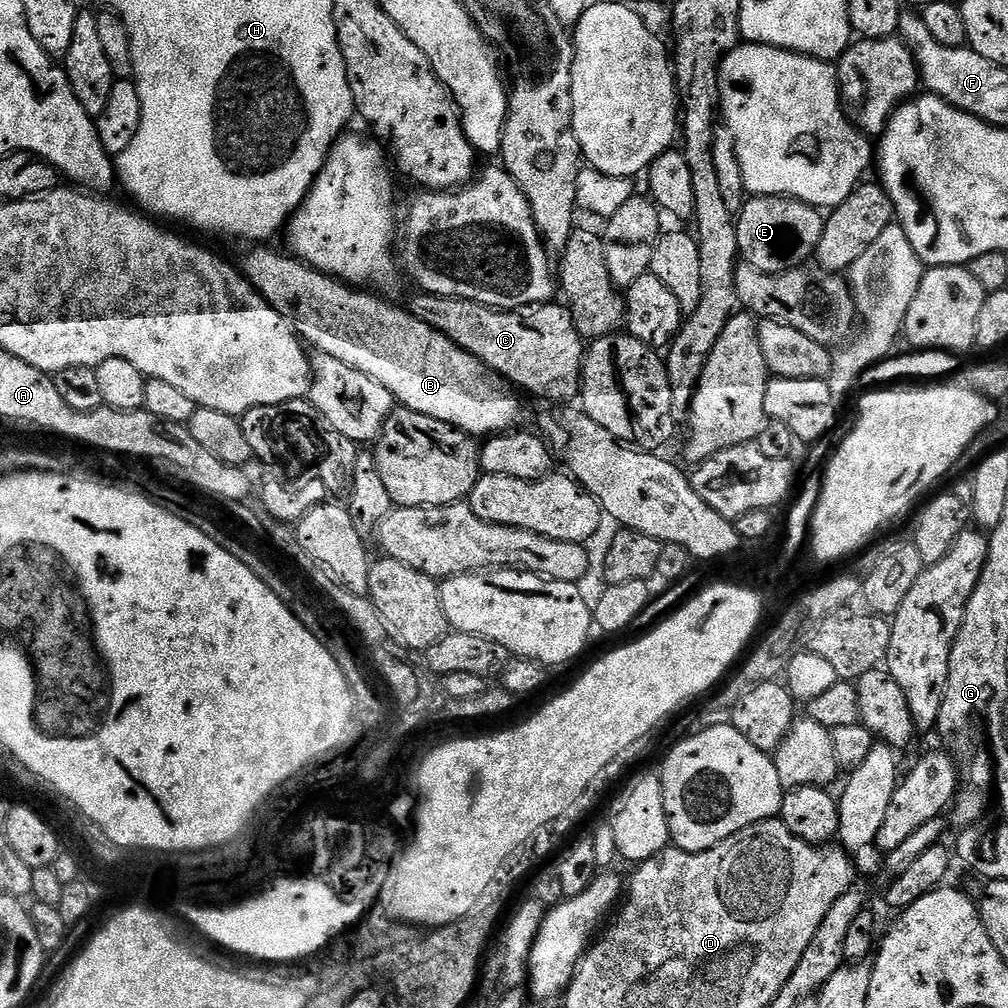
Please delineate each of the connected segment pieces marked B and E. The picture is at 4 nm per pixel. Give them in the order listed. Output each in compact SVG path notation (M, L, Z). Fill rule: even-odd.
M256 246L252 253L244 260L243 275L252 283L253 288L260 293L260 297L270 307L281 316L282 319L288 321L292 326L292 331L300 337L305 345L311 346L316 352L325 352L330 354L330 358L338 358L338 362L346 362L346 366L354 366L354 370L358 370L362 374L366 374L366 378L370 378L374 382L378 382L382 386L386 386L386 390L390 390L390 394L396 399L397 405L410 409L411 412L418 414L426 414L430 418L438 418L442 422L446 422L452 428L457 428L459 432L463 432L473 438L487 438L493 434L499 434L515 429L516 424L520 420L520 404L508 392L499 392L492 385L494 379L493 373L485 367L485 364L478 359L477 356L470 355L466 350L462 350L451 340L446 334L442 334L438 330L434 330L430 326L426 326L426 322L418 322L418 318L414 318L403 307L395 308L392 304L387 304L384 300L379 300L376 296L371 296L371 291L357 290L351 284L345 284L343 280L338 280L334 276L328 276L325 272L319 272L317 268L312 268L305 264L303 260L297 260L291 254L283 256L280 252L271 252L268 246Z
M752 196L745 199L744 207L736 216L738 230L738 250L743 263L754 266L754 270L782 276L805 267L822 242L824 222L823 211L801 200L791 200L788 196Z

